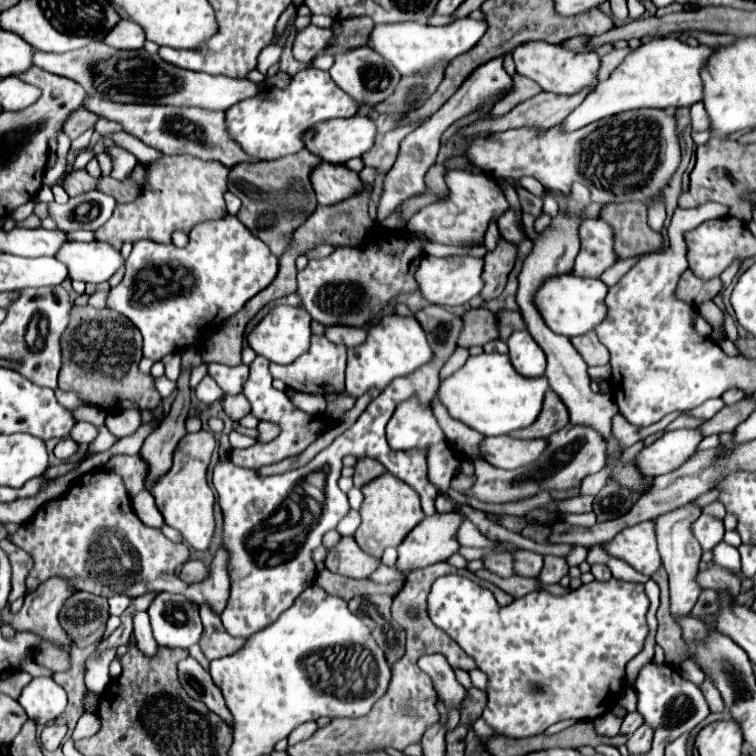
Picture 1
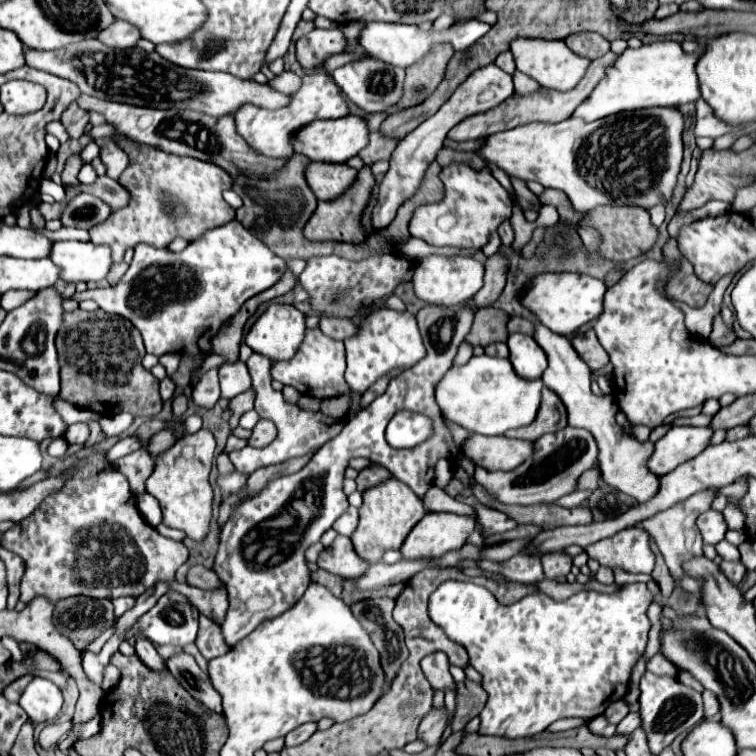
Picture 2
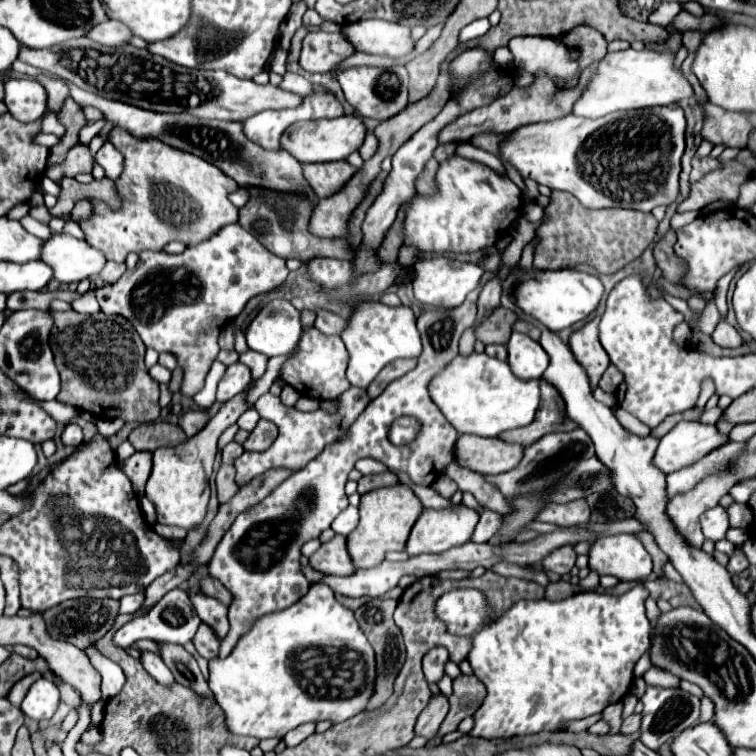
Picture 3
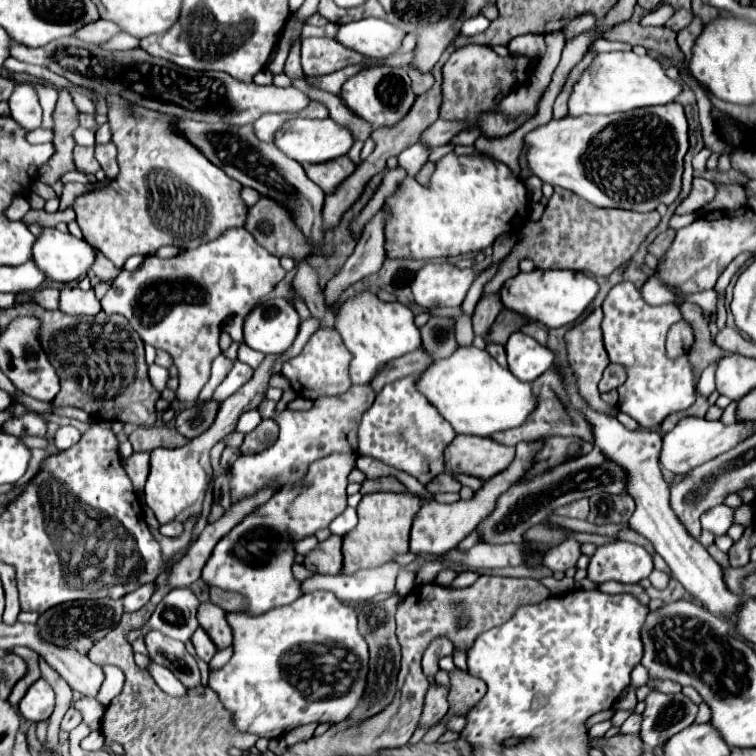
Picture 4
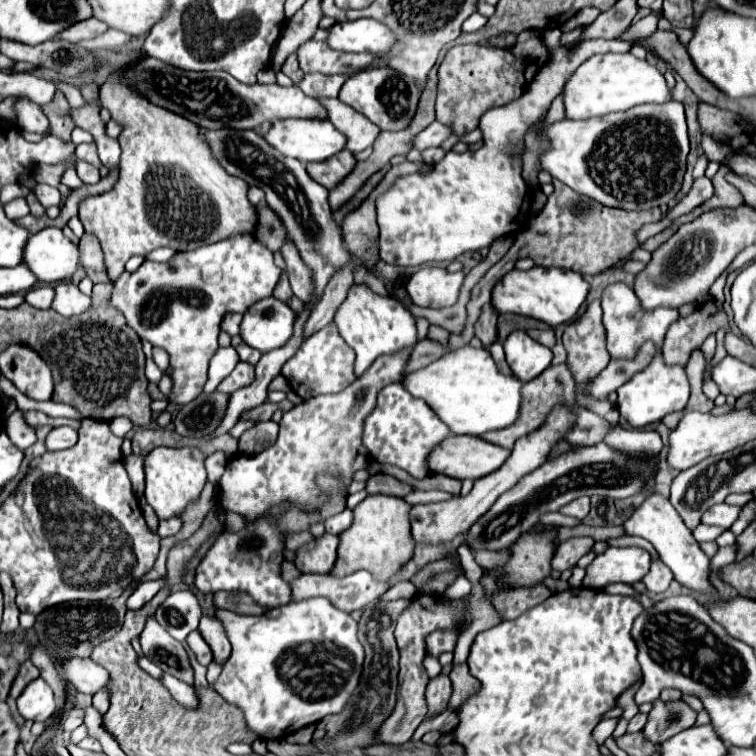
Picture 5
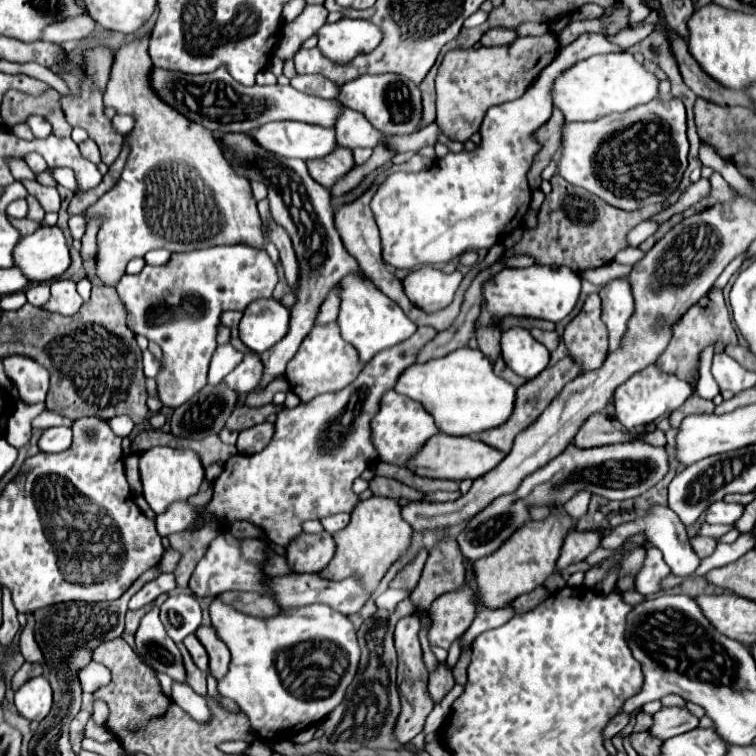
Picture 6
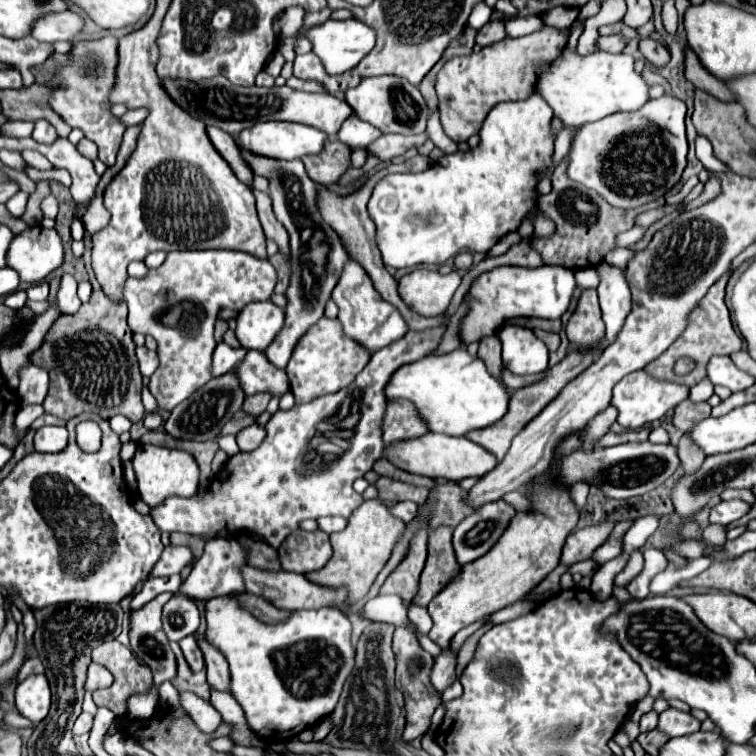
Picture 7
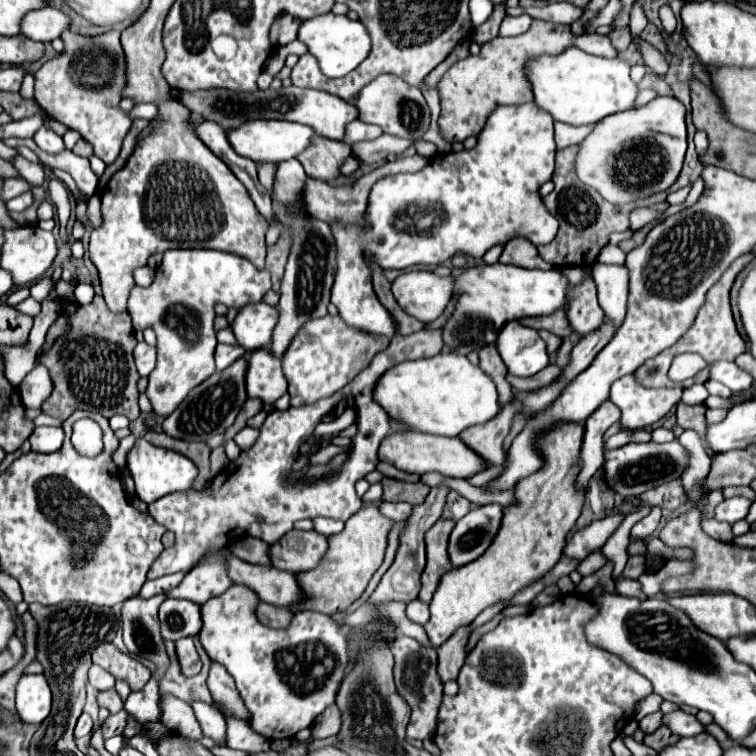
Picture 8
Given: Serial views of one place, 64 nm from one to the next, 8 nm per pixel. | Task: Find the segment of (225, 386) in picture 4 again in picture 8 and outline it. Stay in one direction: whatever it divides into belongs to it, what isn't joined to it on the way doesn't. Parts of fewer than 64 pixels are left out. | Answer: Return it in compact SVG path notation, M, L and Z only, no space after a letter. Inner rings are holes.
M256 350L250 354L246 372L246 390L250 398L260 398L270 404L286 394L288 382L282 374L280 360L268 350Z

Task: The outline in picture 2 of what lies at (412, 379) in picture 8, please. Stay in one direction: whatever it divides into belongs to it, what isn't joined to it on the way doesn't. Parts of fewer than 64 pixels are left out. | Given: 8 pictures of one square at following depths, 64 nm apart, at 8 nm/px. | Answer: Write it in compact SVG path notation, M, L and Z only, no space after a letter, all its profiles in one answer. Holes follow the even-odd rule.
M472 356L464 366L452 366L436 384L436 404L442 416L462 426L470 434L500 436L506 430L528 426L540 406L540 390L544 382L520 378L510 360L498 356Z

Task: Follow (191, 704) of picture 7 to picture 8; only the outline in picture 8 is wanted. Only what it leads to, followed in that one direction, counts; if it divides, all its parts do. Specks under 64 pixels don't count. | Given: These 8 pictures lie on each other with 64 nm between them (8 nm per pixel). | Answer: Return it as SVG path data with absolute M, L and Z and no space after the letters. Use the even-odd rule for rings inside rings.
M192 702L192 710L202 726L202 732L210 736L218 746L228 746L226 744L226 720L220 716L220 710L214 704L204 704L204 702Z

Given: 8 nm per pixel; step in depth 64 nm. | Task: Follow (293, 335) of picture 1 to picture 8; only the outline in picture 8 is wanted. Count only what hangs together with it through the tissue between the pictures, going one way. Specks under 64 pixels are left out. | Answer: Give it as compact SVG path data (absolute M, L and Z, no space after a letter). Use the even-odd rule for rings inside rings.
M258 302L240 308L230 328L236 336L236 342L250 352L268 346L276 322L278 322L278 310L274 306Z

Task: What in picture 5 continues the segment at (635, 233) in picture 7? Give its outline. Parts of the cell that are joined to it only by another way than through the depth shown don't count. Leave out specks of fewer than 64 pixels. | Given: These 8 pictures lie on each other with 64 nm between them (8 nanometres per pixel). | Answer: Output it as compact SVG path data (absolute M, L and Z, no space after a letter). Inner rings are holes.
M662 218L660 222L654 222L654 224L644 224L644 226L636 232L636 240L638 240L638 244L642 244L642 242L648 240L650 236L658 234L660 230L664 230L668 224L670 224L670 220L666 220L666 218Z

